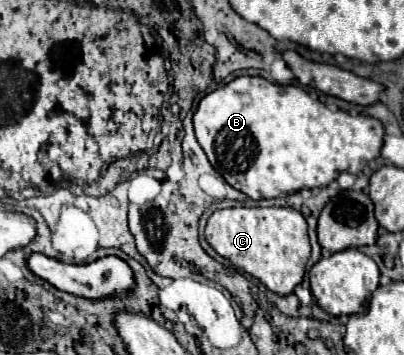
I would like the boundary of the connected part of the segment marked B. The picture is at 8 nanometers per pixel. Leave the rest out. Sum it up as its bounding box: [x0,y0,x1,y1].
[193,77,383,199]

